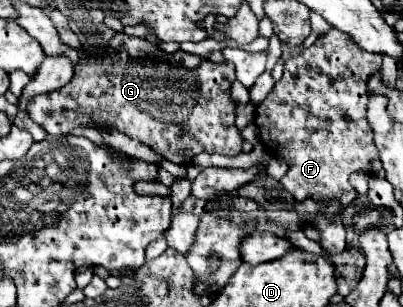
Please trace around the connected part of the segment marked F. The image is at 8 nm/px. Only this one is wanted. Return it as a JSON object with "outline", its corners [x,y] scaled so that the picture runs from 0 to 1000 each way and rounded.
{"outline":[[[826,91],[811,111],[792,117],[772,156],[762,156],[747,182],[707,202],[707,235],[692,267],[682,267],[677,293],[633,358],[633,404],[643,417],[643,450],[658,489],[712,528],[717,560],[692,586],[732,651],[752,658],[757,645],[777,645],[787,658],[841,651],[846,678],[831,704],[811,704],[806,691],[777,697],[777,743],[792,756],[792,795],[806,827],[826,834],[856,814],[856,736],[846,723],[846,691],[873,664],[888,629],[866,606],[866,567],[881,554],[940,560],[940,495],[926,463],[926,423],[911,391],[911,261],[926,235],[945,221],[945,182],[901,163],[866,111]]]}

